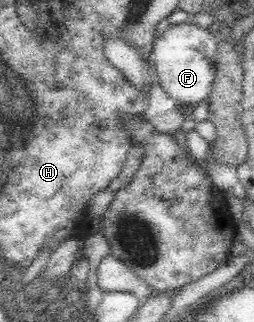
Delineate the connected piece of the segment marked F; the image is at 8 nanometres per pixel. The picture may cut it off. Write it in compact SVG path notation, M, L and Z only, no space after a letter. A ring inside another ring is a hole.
M191 21L174 24L159 37L154 50L154 69L160 86L170 97L185 102L201 103L212 92L212 82L216 76L216 48L218 35L213 35L206 27Z

